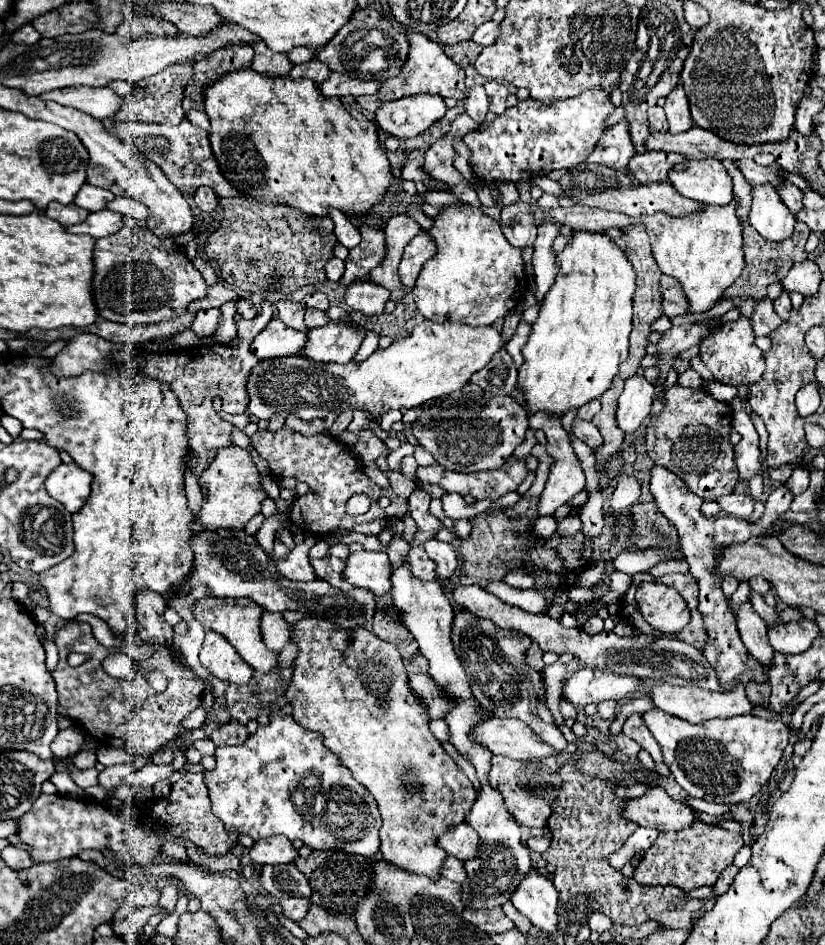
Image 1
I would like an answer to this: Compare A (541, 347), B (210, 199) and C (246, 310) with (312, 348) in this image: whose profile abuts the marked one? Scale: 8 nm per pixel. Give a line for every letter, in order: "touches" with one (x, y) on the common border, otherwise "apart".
A: apart
B: apart
C: apart

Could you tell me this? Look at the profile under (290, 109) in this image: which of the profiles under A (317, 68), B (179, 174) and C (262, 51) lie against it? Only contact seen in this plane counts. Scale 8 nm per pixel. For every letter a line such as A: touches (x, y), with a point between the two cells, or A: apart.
A: touches (310, 79)
B: touches (219, 167)
C: touches (267, 75)

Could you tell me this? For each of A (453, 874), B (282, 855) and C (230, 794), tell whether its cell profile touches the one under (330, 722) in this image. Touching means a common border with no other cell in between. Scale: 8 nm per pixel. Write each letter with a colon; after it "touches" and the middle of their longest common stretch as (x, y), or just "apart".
A: touches (441, 865)
B: apart
C: touches (349, 770)

